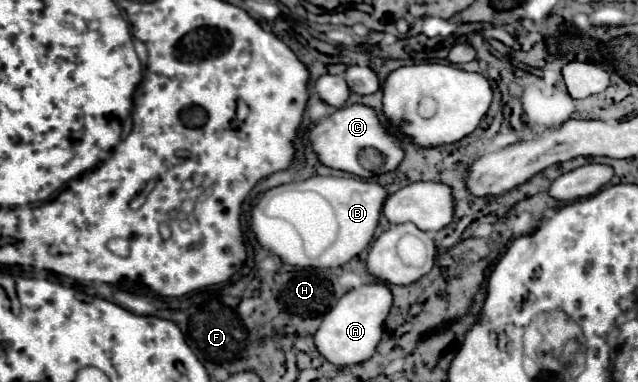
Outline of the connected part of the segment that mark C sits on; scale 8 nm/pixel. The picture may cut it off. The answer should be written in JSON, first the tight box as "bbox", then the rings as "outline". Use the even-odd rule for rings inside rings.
{"bbox":[310,104,404,178],"outline":[[[364,104],[340,108],[334,114],[330,114],[328,118],[324,118],[318,126],[314,126],[310,130],[310,142],[312,142],[314,152],[318,154],[318,158],[324,166],[344,170],[348,174],[356,174],[362,178],[370,178],[370,176],[380,174],[380,172],[392,172],[404,160],[404,150],[402,150],[398,138],[380,122],[378,114],[370,106],[364,106]],[[364,148],[376,148],[384,156],[384,164],[380,170],[370,172],[360,164],[358,154]]]}

